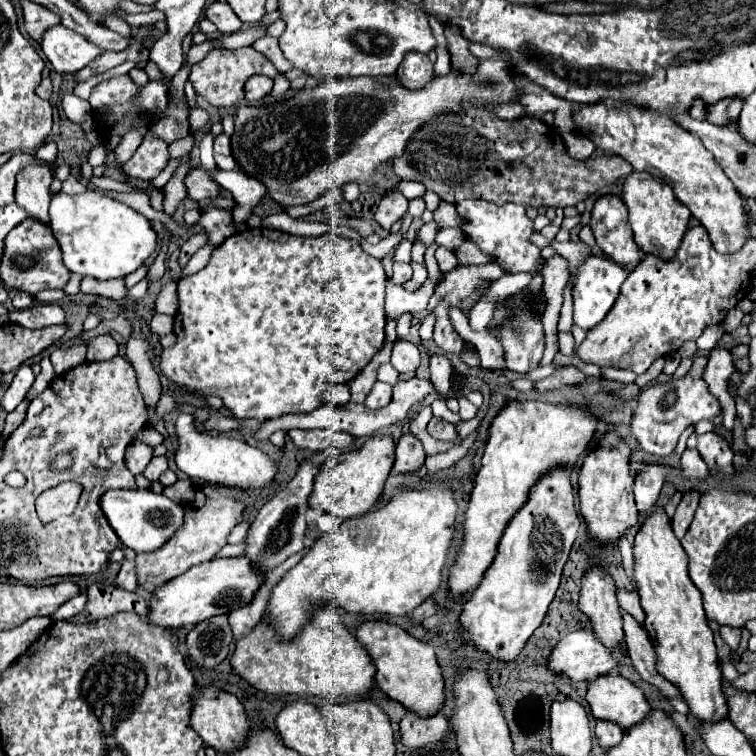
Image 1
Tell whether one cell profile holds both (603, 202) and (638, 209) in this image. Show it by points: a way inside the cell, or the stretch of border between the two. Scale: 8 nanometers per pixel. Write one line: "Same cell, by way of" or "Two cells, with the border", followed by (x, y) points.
Two cells, with the border (620, 196), (628, 208), (629, 222), (633, 229), (634, 239), (643, 254)

